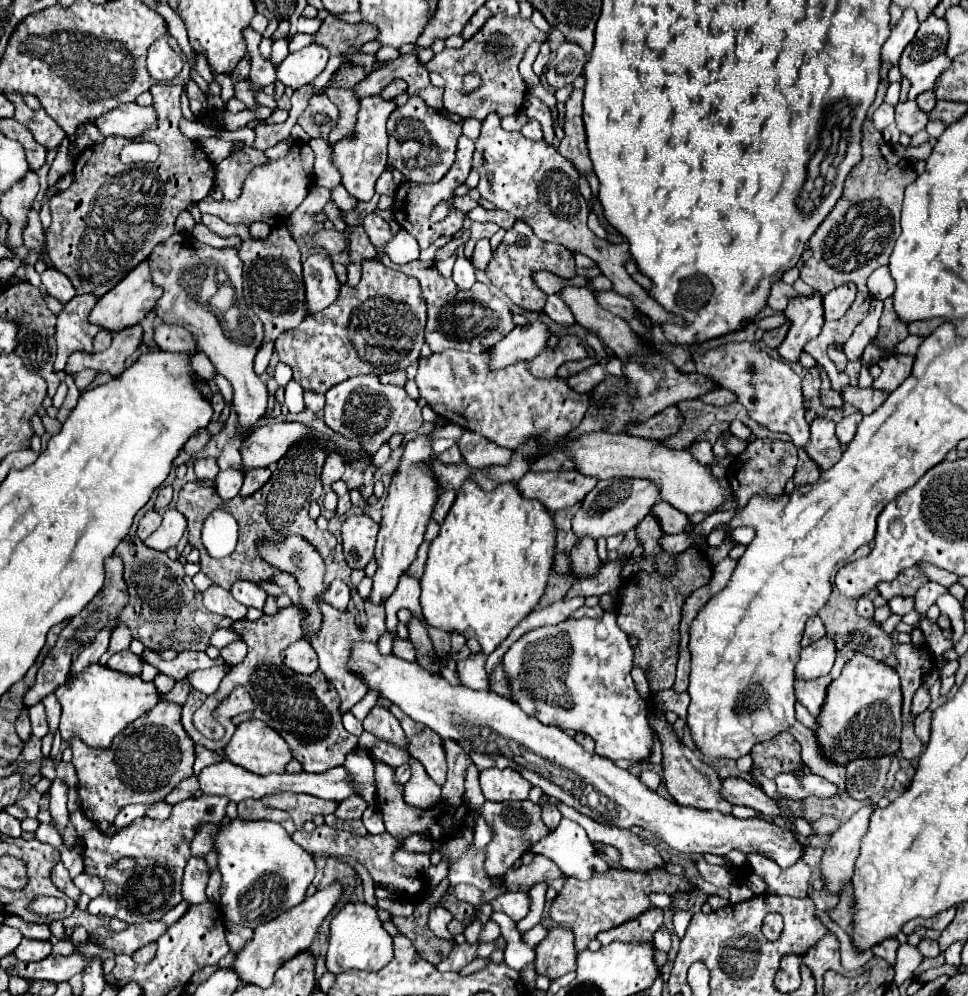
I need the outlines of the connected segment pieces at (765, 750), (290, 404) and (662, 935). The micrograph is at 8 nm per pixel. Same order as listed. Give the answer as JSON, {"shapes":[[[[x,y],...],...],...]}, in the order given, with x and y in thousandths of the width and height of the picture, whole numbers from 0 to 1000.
{"shapes":[[[[813,735],[801,739],[801,743],[782,747],[776,753],[776,759],[778,759],[778,771],[774,775],[776,781],[778,773],[786,773],[792,781],[801,781],[807,775],[821,775],[834,771],[832,765],[827,763],[825,745]]],[[[301,382],[301,384],[296,386],[296,390],[294,390],[294,406],[296,406],[296,410],[299,410],[301,416],[315,412],[313,390],[311,390],[305,382]]],[[[683,931],[677,936],[675,946],[678,953],[691,956],[694,950],[693,938],[687,931]]]]}

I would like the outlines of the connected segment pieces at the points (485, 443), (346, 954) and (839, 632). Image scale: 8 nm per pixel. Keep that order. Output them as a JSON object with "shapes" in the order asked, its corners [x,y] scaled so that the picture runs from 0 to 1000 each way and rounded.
{"shapes":[[[[480,432],[472,446],[474,446],[474,452],[478,456],[478,462],[482,462],[489,470],[524,466],[524,462],[528,460],[524,450],[515,450],[511,444],[503,442],[501,438],[497,438],[493,434]]],[[[377,906],[356,908],[340,928],[340,950],[336,958],[338,974],[344,978],[350,978],[363,972],[392,974],[402,966],[404,966],[404,940],[396,934],[387,912]]],[[[861,586],[858,600],[846,612],[846,620],[850,622],[850,627],[854,631],[854,637],[863,639],[863,647],[865,647],[865,663],[863,663],[863,669],[858,673],[861,681],[865,681],[869,677],[873,665],[877,661],[881,661],[881,657],[885,657],[885,655],[892,655],[892,657],[896,657],[896,659],[900,659],[904,663],[914,663],[920,657],[920,651],[923,651],[920,639],[914,637],[904,622],[894,622],[894,620],[885,618],[885,614],[883,614],[883,600],[875,600],[871,596],[865,596],[863,586]]]]}

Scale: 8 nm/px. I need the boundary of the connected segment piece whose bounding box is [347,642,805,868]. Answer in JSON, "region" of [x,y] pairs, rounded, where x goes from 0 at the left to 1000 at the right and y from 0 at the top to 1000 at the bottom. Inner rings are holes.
{"region":[[[365,645],[363,649],[363,663],[358,667],[358,673],[373,679],[379,693],[387,693],[394,701],[400,701],[404,707],[410,707],[420,719],[425,719],[429,725],[439,727],[441,731],[449,733],[454,739],[470,743],[489,763],[489,767],[495,773],[501,771],[530,771],[536,773],[542,783],[546,783],[551,789],[559,791],[561,797],[575,801],[577,805],[594,811],[596,815],[613,821],[615,825],[637,829],[637,831],[652,831],[662,829],[677,839],[681,839],[687,847],[693,851],[708,855],[708,857],[741,857],[751,859],[755,853],[765,853],[768,857],[788,857],[790,861],[799,863],[807,871],[815,871],[832,857],[832,847],[823,841],[823,837],[815,831],[807,831],[799,825],[792,825],[788,819],[780,821],[759,821],[755,817],[745,817],[739,813],[722,813],[716,809],[704,809],[699,805],[691,805],[683,801],[679,795],[673,795],[658,779],[654,779],[650,773],[637,771],[629,761],[619,759],[615,755],[604,755],[590,739],[586,739],[582,733],[573,729],[557,727],[557,723],[549,723],[530,703],[520,701],[507,693],[485,693],[478,689],[464,687],[456,677],[441,675],[431,665],[418,665],[406,657],[396,659],[392,657],[389,647],[383,645]],[[551,757],[553,765],[549,765],[544,759]]]}

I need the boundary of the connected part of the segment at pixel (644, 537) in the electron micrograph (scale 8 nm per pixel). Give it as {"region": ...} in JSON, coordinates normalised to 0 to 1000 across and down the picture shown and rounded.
{"region":[[[673,516],[664,520],[664,524],[656,530],[658,532],[658,538],[662,542],[662,548],[664,548],[664,556],[668,560],[675,560],[679,556],[683,556],[683,548],[681,548],[681,540],[685,538],[681,526],[679,526],[679,520],[675,520]]]}

